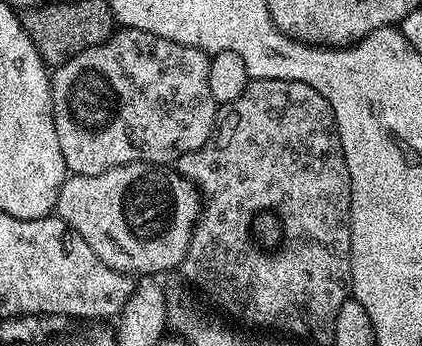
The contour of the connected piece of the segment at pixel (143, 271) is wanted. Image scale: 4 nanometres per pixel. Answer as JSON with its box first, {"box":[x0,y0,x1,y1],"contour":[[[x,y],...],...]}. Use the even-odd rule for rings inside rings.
{"box":[54,163,202,277],"contour":[[[127,163],[126,165],[112,167],[106,173],[98,173],[97,175],[69,174],[60,187],[54,211],[62,221],[66,221],[68,227],[73,227],[76,230],[82,237],[82,241],[86,241],[86,245],[90,245],[90,249],[94,249],[94,253],[98,253],[98,257],[106,265],[110,265],[116,271],[135,273],[140,277],[156,277],[159,276],[159,271],[175,272],[179,268],[180,262],[186,257],[186,249],[192,240],[192,230],[196,227],[201,206],[202,204],[196,188],[192,186],[189,179],[181,177],[174,169],[169,169],[164,165],[153,165],[150,163]]]}

